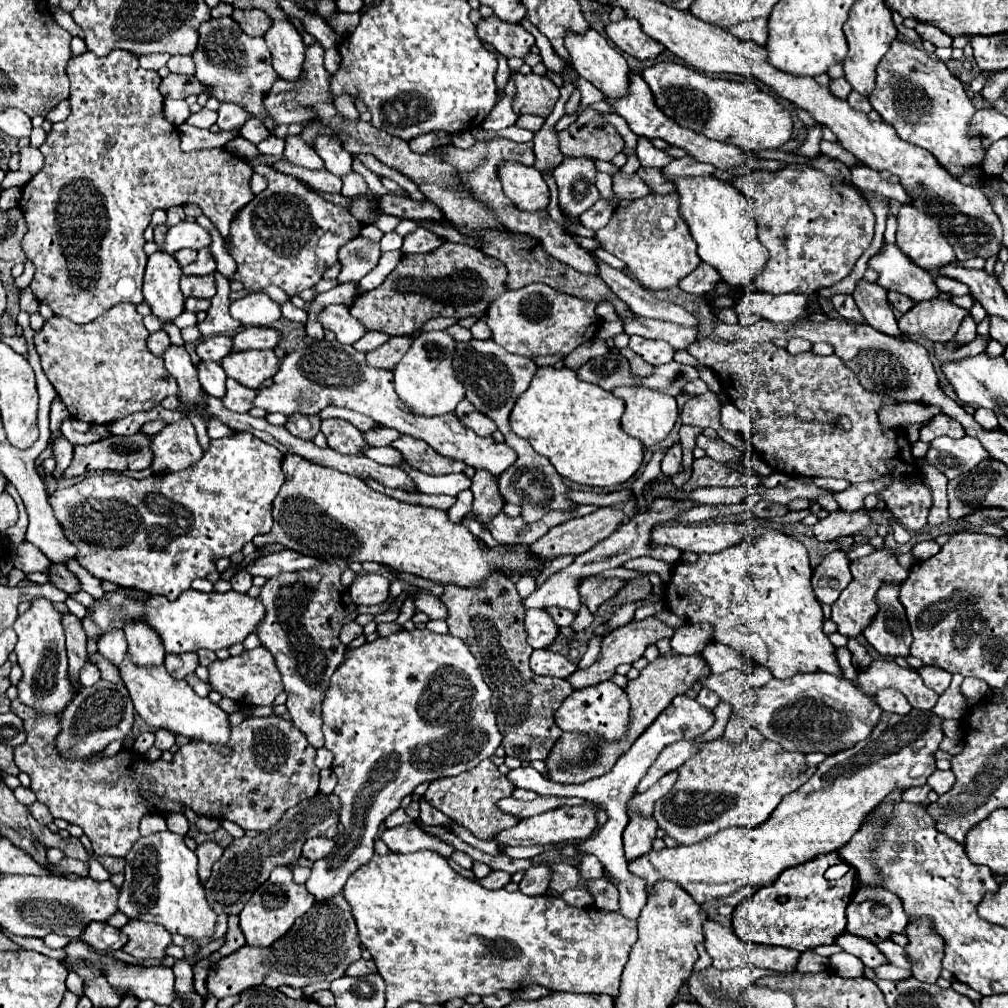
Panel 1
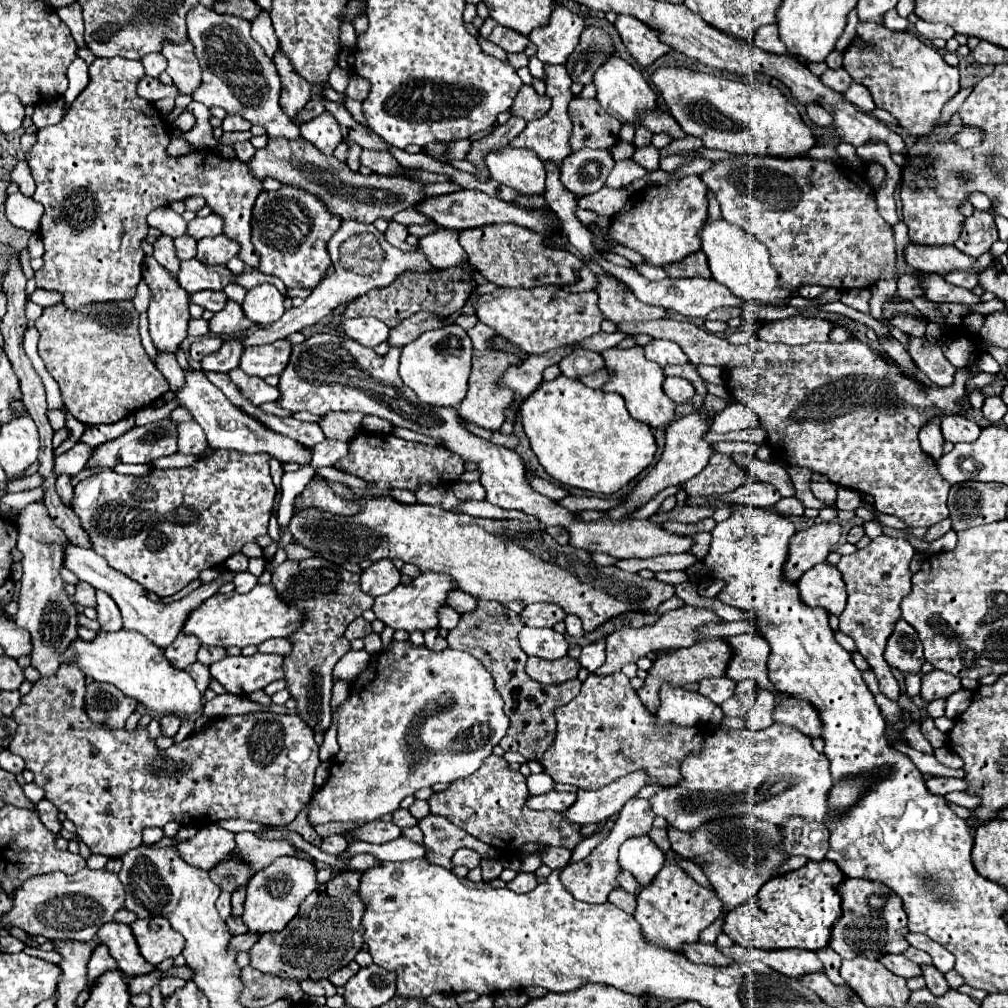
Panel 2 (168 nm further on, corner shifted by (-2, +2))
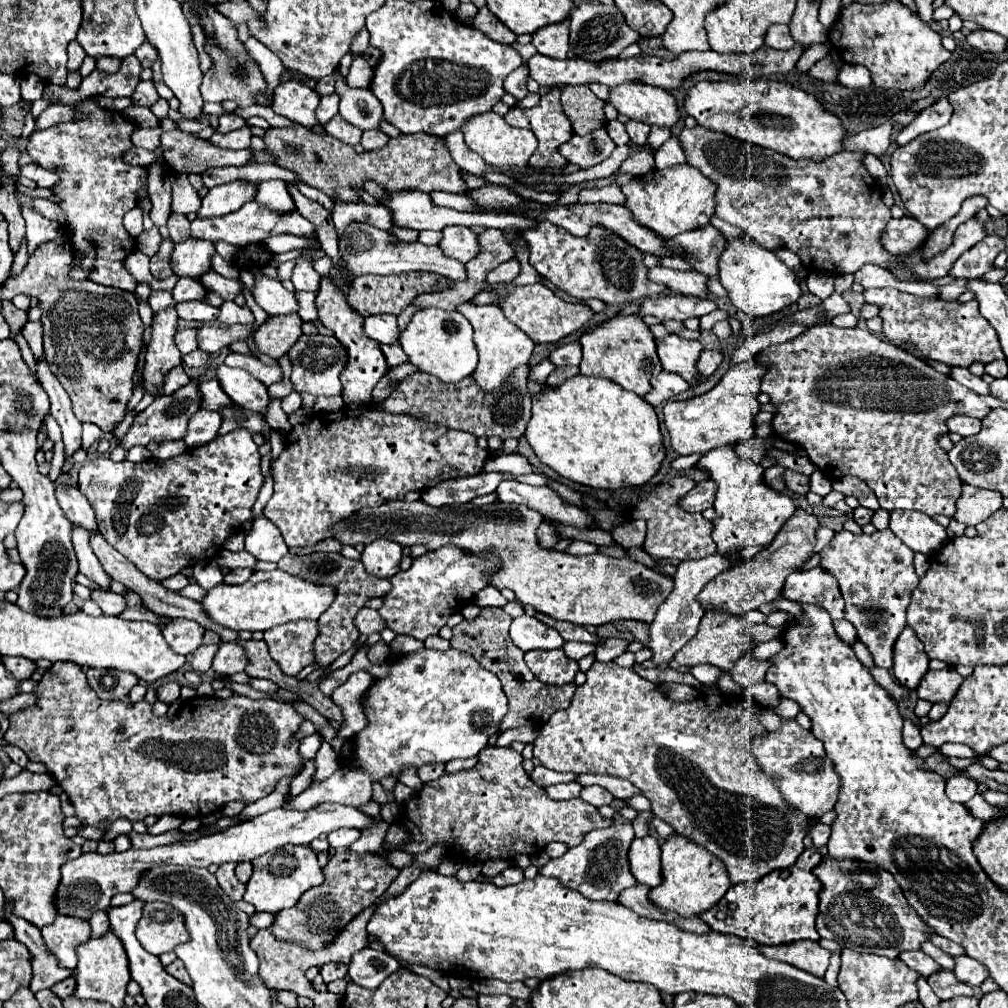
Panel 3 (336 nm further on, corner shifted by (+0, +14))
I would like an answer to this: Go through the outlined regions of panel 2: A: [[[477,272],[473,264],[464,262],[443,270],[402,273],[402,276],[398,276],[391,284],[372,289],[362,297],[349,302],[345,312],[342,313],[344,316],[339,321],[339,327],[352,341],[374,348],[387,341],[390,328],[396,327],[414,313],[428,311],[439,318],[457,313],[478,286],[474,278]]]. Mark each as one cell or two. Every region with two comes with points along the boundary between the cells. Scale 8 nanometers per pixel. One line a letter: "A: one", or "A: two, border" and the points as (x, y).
A: two, border (343, 316), (373, 316), (382, 320), (390, 327)

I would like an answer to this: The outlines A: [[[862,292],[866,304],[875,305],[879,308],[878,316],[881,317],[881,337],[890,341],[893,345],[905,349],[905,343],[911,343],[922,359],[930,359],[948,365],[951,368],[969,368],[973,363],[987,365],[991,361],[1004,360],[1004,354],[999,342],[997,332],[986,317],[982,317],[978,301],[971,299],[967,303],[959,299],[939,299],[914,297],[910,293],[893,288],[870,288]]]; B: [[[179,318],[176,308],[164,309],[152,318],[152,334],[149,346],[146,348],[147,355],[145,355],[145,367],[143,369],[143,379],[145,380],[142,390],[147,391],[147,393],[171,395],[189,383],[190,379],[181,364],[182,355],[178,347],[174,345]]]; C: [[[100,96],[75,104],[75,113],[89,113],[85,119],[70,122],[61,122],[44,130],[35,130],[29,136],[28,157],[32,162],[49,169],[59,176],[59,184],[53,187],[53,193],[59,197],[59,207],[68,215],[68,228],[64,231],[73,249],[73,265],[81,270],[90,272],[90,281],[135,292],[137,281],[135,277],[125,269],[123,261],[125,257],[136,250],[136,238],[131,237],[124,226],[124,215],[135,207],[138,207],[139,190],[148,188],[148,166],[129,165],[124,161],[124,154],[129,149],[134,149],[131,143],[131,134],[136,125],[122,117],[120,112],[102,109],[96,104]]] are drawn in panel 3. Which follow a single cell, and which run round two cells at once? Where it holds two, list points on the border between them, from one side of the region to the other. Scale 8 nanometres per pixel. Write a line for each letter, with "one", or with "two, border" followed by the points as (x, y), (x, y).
A: one
B: two, border (181, 365), (178, 364), (171, 368), (164, 375), (161, 392)
C: one

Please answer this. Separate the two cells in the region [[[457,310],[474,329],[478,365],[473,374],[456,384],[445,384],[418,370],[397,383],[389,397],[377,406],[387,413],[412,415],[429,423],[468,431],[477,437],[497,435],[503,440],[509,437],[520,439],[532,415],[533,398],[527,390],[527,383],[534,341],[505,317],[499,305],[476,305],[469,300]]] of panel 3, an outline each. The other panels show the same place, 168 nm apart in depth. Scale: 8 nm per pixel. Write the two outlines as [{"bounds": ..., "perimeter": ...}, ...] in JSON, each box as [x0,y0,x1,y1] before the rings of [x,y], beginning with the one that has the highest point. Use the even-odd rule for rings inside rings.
[{"bounds":[457,301,534,392],"perimeter":[[[466,301],[457,310],[467,318],[474,329],[474,341],[478,350],[478,365],[473,370],[473,379],[484,392],[498,389],[509,374],[518,366],[528,364],[534,350],[534,341],[517,325],[510,322],[501,307],[496,304],[476,305],[473,301]]]},{"bounds":[377,365,533,440],"perimeter":[[[530,365],[518,366],[500,388],[484,392],[472,375],[456,384],[445,384],[437,377],[418,370],[397,383],[389,397],[377,406],[387,413],[412,415],[429,423],[468,431],[477,437],[497,435],[503,440],[509,437],[520,439],[524,436],[532,415],[533,398],[527,390],[529,375]]]}]

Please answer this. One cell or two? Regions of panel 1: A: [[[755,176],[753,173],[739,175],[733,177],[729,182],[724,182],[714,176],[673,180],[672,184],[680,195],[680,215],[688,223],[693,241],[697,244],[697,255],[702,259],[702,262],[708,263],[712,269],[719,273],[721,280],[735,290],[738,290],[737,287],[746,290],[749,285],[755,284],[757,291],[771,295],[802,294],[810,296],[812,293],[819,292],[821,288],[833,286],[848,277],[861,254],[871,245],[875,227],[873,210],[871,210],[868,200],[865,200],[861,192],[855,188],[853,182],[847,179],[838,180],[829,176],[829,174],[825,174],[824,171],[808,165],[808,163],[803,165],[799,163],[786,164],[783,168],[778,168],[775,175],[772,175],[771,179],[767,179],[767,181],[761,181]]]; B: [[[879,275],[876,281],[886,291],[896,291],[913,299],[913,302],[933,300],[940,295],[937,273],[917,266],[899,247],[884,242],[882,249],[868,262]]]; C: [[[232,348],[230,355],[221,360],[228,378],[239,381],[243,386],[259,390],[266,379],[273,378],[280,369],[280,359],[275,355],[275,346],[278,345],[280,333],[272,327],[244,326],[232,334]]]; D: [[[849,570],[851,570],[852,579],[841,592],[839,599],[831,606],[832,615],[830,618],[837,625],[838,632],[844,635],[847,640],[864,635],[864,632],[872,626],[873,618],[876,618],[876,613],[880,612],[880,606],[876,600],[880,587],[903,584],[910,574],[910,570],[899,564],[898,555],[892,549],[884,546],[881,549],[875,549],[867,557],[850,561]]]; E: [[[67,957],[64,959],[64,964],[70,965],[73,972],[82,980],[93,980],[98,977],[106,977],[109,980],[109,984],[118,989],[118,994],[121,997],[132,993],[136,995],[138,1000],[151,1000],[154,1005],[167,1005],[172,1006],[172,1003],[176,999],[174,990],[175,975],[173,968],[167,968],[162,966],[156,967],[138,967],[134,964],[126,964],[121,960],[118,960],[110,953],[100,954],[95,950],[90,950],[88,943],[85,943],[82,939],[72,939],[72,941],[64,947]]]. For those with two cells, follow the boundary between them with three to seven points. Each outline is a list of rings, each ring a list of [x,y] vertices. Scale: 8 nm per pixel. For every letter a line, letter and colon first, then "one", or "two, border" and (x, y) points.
A: two, border (728, 183), (746, 197), (757, 238), (768, 253), (764, 268), (754, 283)
B: one
C: two, border (272, 349), (247, 349), (230, 354)
D: one
E: one

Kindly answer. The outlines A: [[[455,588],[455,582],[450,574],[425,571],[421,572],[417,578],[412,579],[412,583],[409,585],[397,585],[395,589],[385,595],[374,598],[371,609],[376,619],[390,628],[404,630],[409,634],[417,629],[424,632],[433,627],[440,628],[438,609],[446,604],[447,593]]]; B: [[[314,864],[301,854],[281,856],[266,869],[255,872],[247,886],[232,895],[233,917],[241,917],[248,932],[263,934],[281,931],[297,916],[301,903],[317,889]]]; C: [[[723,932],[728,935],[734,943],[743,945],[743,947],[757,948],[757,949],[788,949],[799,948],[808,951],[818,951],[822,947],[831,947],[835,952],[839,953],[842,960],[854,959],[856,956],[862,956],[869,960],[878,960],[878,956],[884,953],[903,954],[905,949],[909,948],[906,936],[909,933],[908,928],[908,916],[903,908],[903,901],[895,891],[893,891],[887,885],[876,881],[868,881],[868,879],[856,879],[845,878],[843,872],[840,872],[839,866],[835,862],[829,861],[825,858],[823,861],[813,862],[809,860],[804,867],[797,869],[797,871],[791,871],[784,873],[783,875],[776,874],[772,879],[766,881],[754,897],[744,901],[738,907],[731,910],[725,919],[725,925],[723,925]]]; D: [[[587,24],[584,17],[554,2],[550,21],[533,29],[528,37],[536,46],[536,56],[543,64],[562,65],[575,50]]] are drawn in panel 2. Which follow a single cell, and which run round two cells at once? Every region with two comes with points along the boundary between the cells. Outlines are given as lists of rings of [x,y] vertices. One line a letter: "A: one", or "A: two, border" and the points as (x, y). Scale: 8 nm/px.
A: one
B: two, border (246, 886), (244, 902), (241, 917)
C: two, border (846, 878), (836, 887), (841, 900), (842, 914), (831, 926), (828, 946)
D: one

